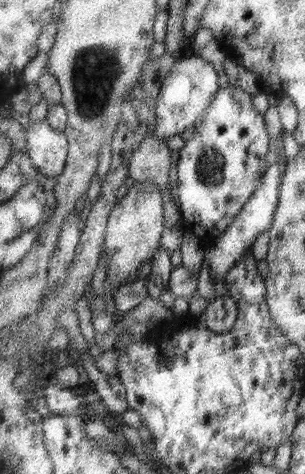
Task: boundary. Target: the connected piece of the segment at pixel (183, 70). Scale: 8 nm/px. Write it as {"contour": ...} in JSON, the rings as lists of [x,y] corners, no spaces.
{"contour":[[[198,52],[193,54],[179,56],[170,74],[164,78],[156,95],[158,120],[154,136],[164,142],[169,142],[171,136],[183,134],[187,128],[195,127],[201,123],[213,99],[221,90],[219,74],[217,74],[215,66],[207,63]]]}

